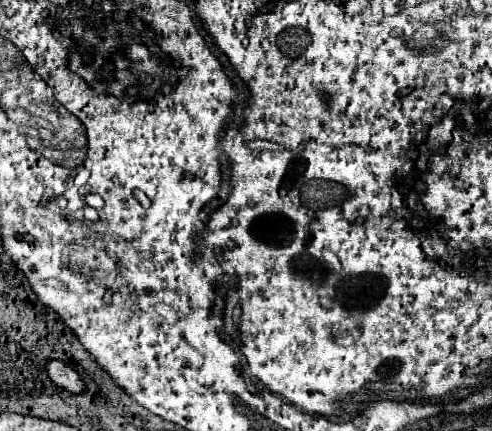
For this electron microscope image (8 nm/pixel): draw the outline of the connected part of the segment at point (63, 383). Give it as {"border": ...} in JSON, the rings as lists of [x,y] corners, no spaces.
{"border":[[[49,361],[47,373],[49,373],[51,381],[55,381],[55,385],[59,385],[61,389],[65,389],[73,395],[85,393],[85,383],[83,383],[81,375],[71,365],[67,365],[63,361]]]}

